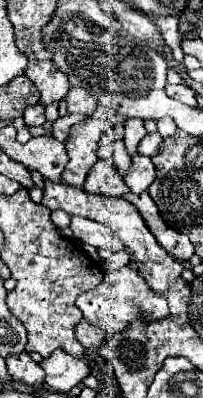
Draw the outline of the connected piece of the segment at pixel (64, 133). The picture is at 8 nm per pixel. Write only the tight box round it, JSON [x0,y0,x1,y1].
[52,113,86,142]

